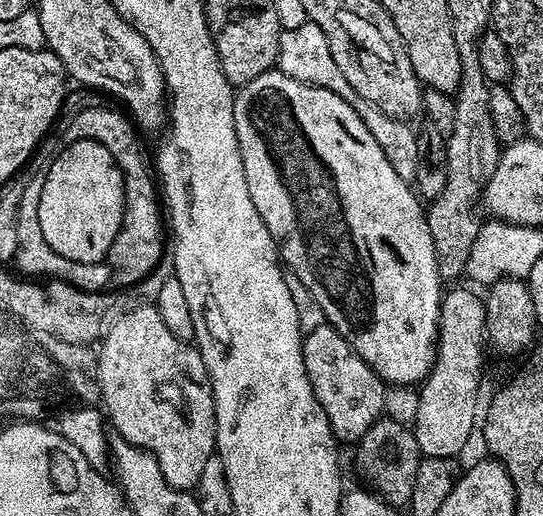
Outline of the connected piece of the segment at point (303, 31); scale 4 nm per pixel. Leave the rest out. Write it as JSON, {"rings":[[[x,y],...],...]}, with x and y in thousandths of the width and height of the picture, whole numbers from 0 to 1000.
{"rings":[[[567,41],[547,56],[516,58],[510,130],[512,136],[523,138],[527,145],[547,157],[567,161],[578,169],[597,169],[621,180],[621,188],[637,196],[661,221],[665,234],[672,234],[672,250],[680,250],[680,258],[687,258],[687,273],[694,273],[694,281],[702,281],[702,297],[709,297],[709,306],[715,308],[716,320],[724,320],[731,343],[738,343],[753,357],[762,357],[768,343],[770,266],[766,248],[762,244],[757,248],[755,236],[726,231],[702,219],[702,211],[694,211],[694,203],[687,203],[687,196],[672,196],[672,188],[665,188],[665,180],[657,180],[657,172],[650,172],[650,165],[643,165],[643,157],[635,157],[635,141],[628,141],[628,134],[621,134],[621,118],[613,118],[613,103],[606,103],[606,79],[599,72],[599,64],[591,64],[591,56],[580,45]]]}

